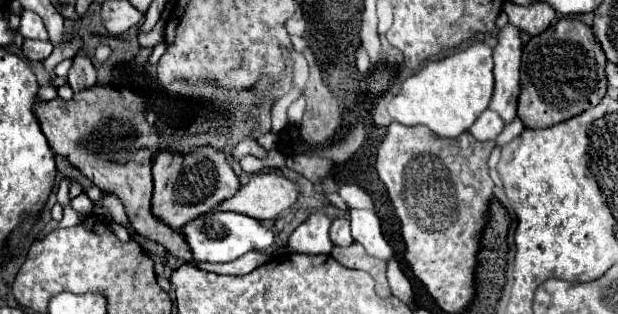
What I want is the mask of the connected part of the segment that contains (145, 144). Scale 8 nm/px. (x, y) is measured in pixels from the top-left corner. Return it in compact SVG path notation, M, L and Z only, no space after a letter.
M95 84L77 92L71 100L53 98L49 102L37 98L33 114L49 142L53 154L65 158L81 174L85 174L93 186L103 194L111 194L121 200L129 224L145 238L161 244L169 254L183 262L193 262L189 246L181 238L179 230L173 230L153 218L149 210L149 198L153 192L151 164L161 144L161 130L147 122L149 100L129 88L113 88L107 84Z

